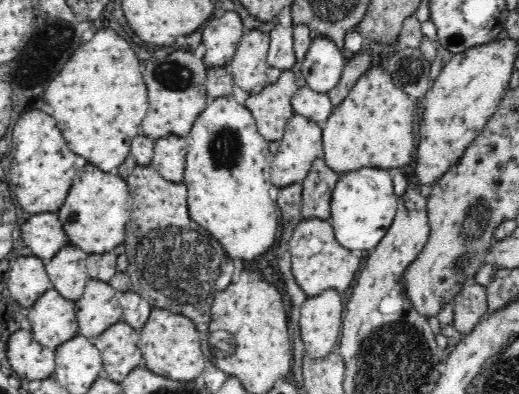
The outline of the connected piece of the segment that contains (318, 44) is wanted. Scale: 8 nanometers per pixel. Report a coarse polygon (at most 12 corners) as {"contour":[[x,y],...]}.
{"contour":[[316,36],[296,71],[316,92],[338,84],[347,61]]}

